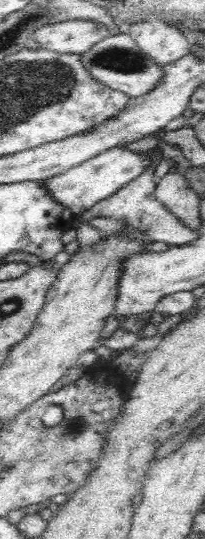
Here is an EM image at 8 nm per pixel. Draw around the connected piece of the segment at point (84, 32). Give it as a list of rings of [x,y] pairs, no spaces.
[[[75,19],[39,26],[29,39],[35,40],[41,49],[81,55],[109,35],[103,23]]]

